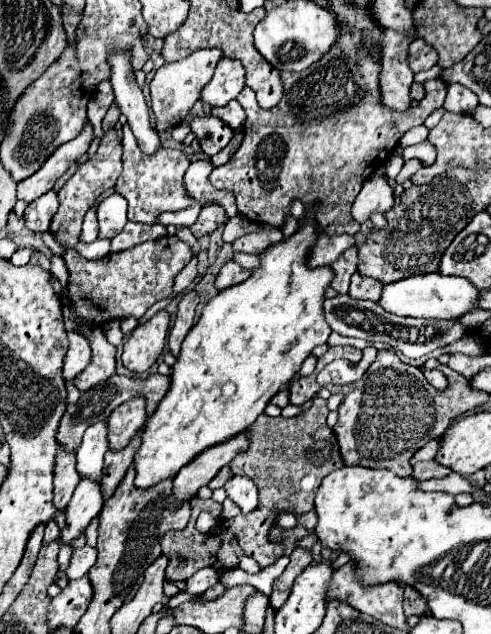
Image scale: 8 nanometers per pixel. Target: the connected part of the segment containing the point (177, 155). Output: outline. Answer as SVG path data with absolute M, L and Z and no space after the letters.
M123 126L123 172L115 184L115 190L123 194L129 202L129 212L127 218L133 222L157 222L157 214L161 212L179 212L185 210L193 204L199 204L195 198L191 198L185 190L183 176L191 164L189 154L183 150L173 150L173 148L159 148L155 154L145 154L133 132L131 126Z

